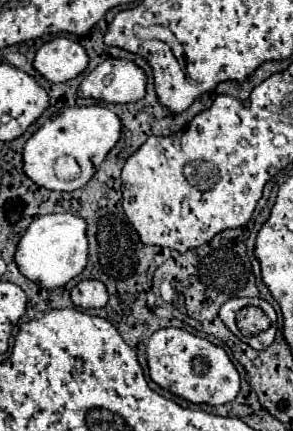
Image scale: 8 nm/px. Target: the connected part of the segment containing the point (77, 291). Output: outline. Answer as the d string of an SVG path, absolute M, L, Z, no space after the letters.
M94 279L80 281L72 289L72 301L82 309L100 309L108 303L108 291L102 285L102 281L94 281Z

